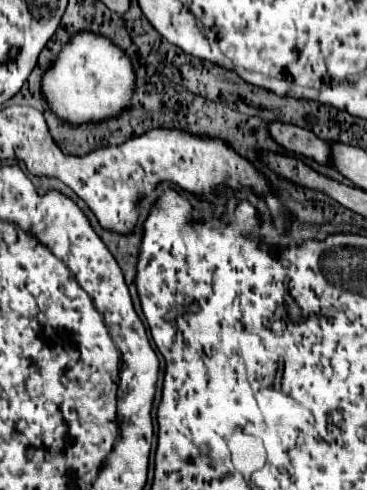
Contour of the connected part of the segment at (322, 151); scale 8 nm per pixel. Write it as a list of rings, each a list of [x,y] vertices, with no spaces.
[[[268,123],[268,129],[272,137],[276,139],[276,143],[282,145],[284,149],[310,157],[320,165],[332,165],[330,143],[316,137],[312,131],[302,129],[298,125],[288,125],[288,123]]]

